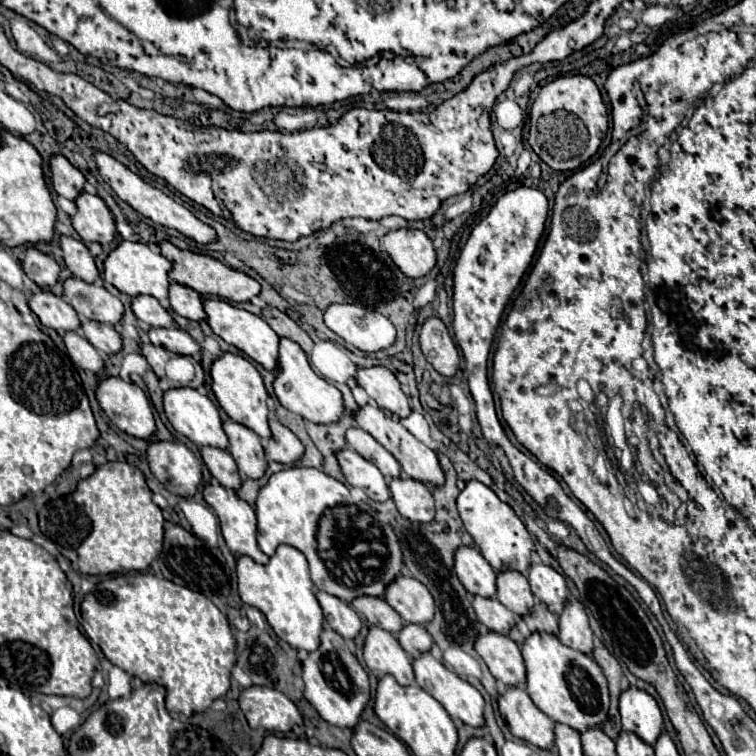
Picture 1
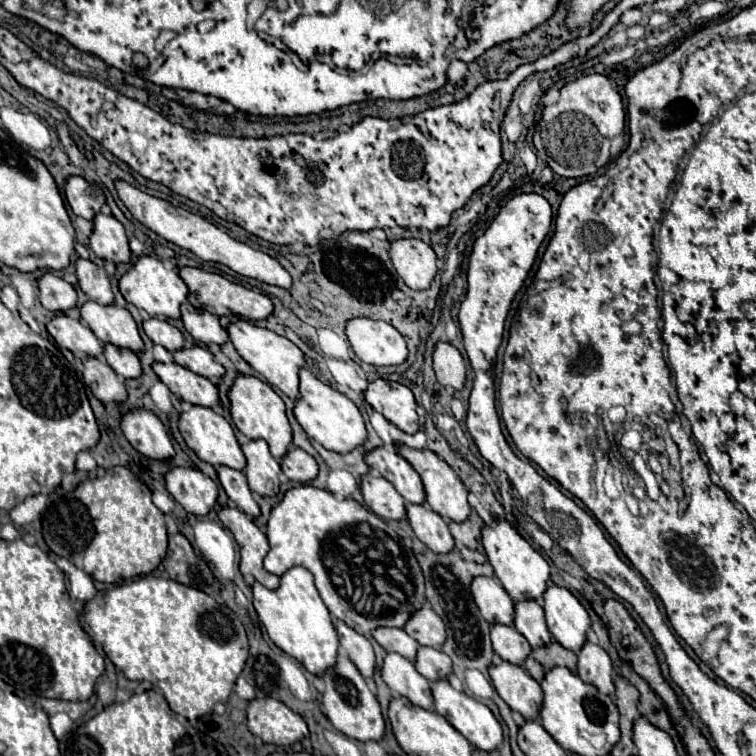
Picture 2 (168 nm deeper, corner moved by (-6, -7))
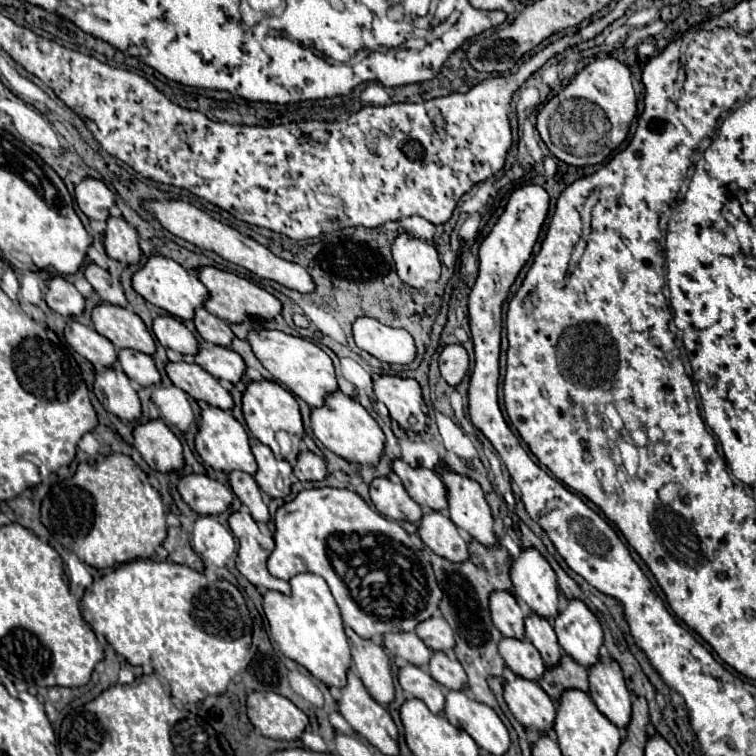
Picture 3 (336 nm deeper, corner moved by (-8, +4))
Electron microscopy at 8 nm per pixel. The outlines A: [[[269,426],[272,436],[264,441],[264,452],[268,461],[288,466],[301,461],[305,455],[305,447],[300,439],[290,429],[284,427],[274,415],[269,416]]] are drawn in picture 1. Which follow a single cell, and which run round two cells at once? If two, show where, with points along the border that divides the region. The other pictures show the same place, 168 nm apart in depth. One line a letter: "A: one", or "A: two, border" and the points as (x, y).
A: one

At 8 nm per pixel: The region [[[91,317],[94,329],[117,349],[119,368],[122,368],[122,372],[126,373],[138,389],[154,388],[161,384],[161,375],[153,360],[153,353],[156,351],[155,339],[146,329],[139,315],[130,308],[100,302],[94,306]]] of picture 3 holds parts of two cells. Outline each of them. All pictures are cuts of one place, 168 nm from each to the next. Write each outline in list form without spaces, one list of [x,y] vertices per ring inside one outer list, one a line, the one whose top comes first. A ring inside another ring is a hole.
[[[100,302],[94,306],[91,317],[94,329],[106,337],[117,351],[132,349],[146,356],[153,356],[156,351],[155,339],[139,315],[130,308]]]
[[[132,349],[119,350],[117,364],[138,389],[154,388],[161,384],[161,375],[153,356]]]

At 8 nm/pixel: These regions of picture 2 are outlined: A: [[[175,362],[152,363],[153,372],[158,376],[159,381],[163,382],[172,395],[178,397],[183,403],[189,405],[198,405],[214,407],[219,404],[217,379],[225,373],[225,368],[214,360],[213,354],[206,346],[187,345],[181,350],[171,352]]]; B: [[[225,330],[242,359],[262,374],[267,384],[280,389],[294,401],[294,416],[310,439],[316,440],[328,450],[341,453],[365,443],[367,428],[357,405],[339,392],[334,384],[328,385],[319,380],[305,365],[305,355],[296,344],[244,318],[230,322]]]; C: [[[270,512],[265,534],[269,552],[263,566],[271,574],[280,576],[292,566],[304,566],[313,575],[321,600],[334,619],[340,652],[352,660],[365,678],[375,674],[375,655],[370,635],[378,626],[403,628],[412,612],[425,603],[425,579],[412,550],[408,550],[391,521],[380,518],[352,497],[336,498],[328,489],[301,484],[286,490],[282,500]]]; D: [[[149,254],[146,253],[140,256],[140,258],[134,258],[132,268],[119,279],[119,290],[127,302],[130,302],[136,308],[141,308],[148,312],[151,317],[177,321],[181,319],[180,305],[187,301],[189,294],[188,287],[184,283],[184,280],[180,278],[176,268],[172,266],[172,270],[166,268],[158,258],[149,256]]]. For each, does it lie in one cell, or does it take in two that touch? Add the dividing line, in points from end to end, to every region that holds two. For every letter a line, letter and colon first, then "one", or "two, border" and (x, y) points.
A: two, border (175, 362), (195, 371), (215, 382)
B: two, border (304, 365), (297, 371), (298, 394), (295, 400)
C: two, border (334, 620), (341, 619), (369, 637)
D: one

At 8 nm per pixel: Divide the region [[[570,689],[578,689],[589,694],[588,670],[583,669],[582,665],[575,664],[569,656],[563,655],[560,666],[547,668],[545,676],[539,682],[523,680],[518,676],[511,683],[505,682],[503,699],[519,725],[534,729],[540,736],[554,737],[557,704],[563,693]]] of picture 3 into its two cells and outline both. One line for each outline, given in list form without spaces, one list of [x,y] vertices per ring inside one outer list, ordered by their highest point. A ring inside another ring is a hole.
[[[563,655],[560,666],[547,668],[538,685],[544,689],[547,697],[558,704],[563,693],[570,689],[578,689],[589,694],[588,670],[575,664],[569,656]]]
[[[516,676],[511,683],[504,683],[503,699],[519,725],[534,729],[540,736],[554,737],[557,704],[538,682]]]

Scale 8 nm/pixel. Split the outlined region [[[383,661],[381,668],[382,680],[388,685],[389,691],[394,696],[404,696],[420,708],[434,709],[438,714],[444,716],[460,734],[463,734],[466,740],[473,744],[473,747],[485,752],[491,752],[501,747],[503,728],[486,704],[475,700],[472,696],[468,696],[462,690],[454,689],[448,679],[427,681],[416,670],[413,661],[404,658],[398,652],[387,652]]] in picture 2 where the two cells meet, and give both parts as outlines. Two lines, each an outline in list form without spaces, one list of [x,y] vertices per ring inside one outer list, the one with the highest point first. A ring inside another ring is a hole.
[[[387,652],[383,661],[382,680],[394,696],[404,696],[420,708],[433,709],[431,681],[416,670],[413,661],[398,652]]]
[[[448,679],[431,681],[431,691],[434,711],[444,716],[460,734],[466,737],[470,744],[473,744],[473,747],[485,752],[491,752],[501,747],[503,728],[486,704],[475,700],[472,696],[468,696],[462,690],[454,689]]]

